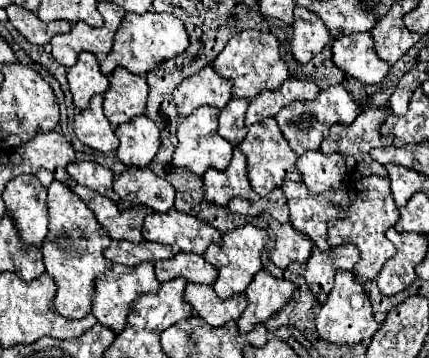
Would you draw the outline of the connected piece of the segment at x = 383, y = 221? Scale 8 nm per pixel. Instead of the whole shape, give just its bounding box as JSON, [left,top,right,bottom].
[328,175,400,283]

